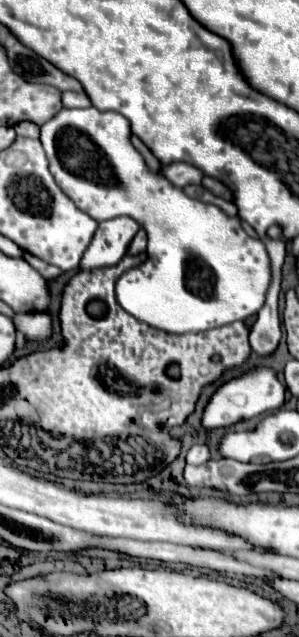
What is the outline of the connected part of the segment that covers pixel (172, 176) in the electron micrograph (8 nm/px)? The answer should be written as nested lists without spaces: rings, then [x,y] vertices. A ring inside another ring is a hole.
[[[174,162],[170,166],[164,166],[164,176],[176,188],[184,188],[188,184],[200,184],[200,180],[202,180],[200,170],[192,164],[184,164],[184,162]]]

